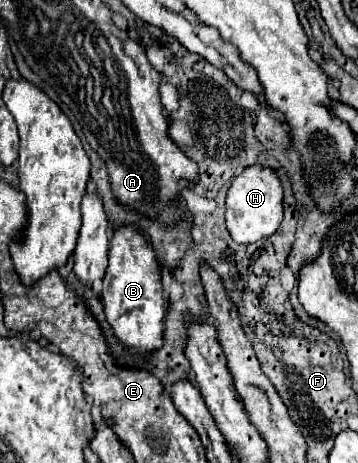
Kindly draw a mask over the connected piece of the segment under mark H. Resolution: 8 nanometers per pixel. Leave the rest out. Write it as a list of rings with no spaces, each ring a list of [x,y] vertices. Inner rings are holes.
[[[248,166],[234,178],[226,196],[226,226],[234,242],[252,244],[272,236],[282,222],[282,184],[274,170],[264,166]]]

